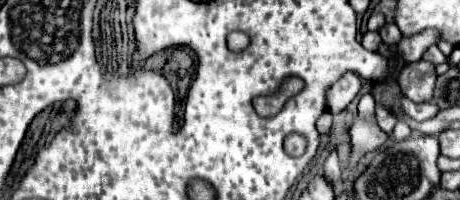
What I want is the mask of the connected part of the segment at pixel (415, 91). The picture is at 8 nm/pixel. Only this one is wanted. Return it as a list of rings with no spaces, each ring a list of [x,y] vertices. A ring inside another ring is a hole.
[[[426,60],[404,64],[402,72],[398,72],[398,84],[408,100],[430,102],[434,96],[436,66]]]

